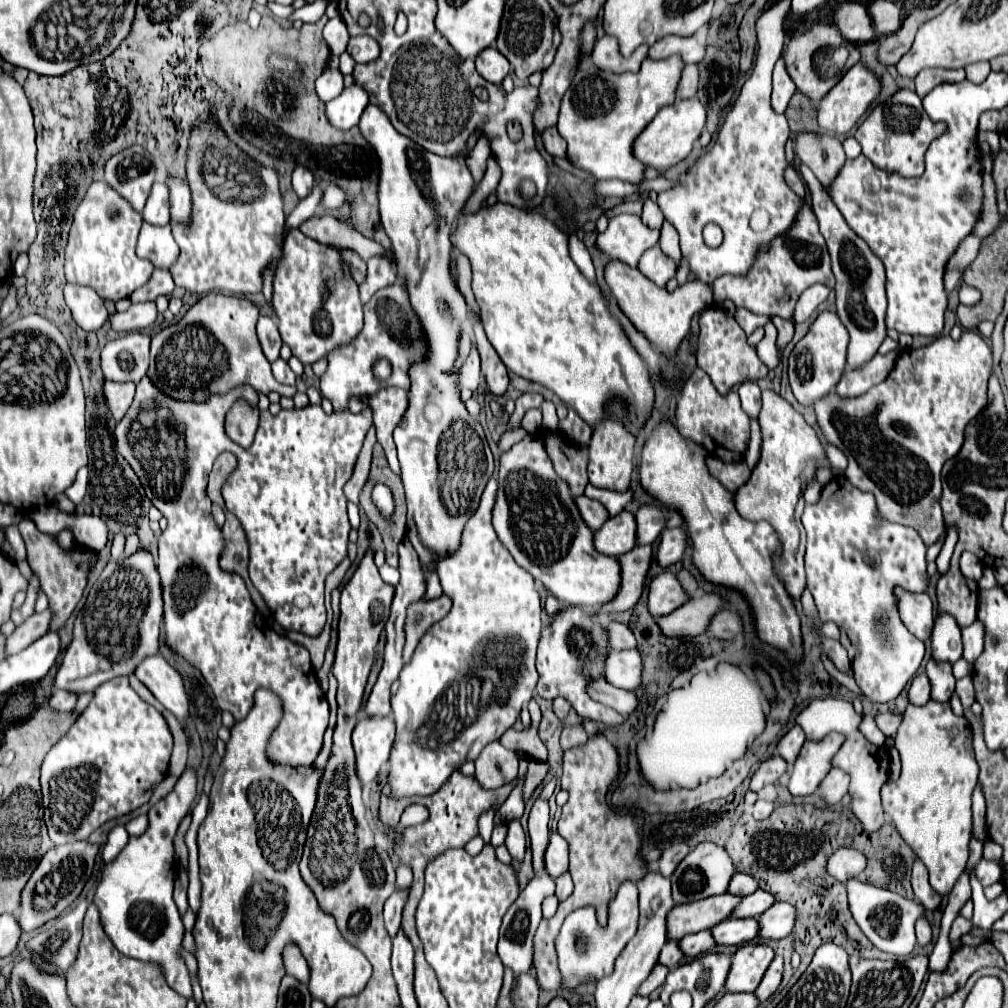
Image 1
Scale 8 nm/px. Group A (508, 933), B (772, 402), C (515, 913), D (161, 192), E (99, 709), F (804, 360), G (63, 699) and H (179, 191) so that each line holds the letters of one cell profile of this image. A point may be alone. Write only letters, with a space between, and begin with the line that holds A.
A C
B
D
E
F
G
H

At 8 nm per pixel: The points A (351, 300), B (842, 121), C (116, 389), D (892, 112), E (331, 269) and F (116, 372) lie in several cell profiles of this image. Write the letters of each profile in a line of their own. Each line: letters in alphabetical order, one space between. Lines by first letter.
A E
B
C
D
F

